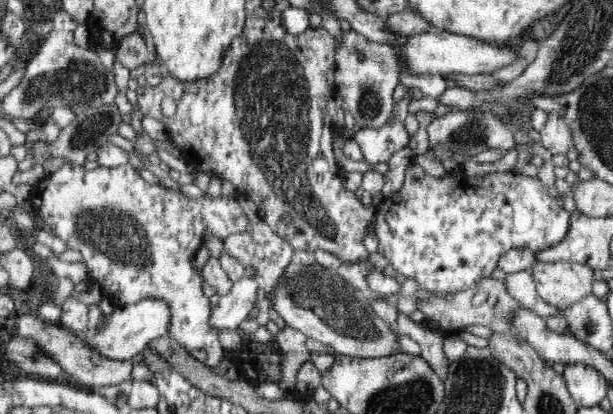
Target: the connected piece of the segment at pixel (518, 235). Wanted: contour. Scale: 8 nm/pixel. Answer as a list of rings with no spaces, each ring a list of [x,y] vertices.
[[[416,161],[406,166],[405,178],[403,186],[397,192],[391,193],[383,198],[382,204],[376,208],[376,219],[374,220],[374,232],[379,240],[378,252],[387,258],[388,264],[391,264],[398,273],[403,274],[406,278],[413,278],[418,282],[418,288],[426,292],[445,293],[460,293],[467,290],[471,285],[475,284],[480,278],[491,276],[491,272],[497,268],[501,256],[509,252],[513,247],[521,247],[533,252],[552,248],[567,237],[569,232],[570,213],[564,208],[563,201],[557,197],[549,195],[547,187],[541,183],[539,177],[529,177],[519,172],[493,172],[489,176],[466,176],[462,169],[459,168],[453,171],[446,171],[444,176],[433,177],[429,175]]]

